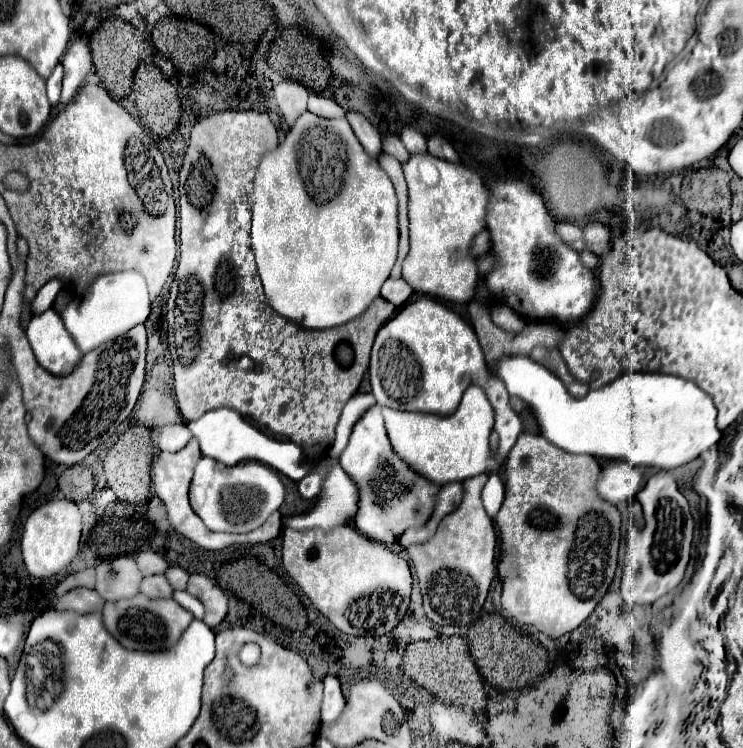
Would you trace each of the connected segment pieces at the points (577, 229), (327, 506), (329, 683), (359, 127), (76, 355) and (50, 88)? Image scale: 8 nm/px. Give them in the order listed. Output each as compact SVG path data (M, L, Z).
M559 222L559 224L557 224L557 232L559 232L559 236L561 236L571 248L575 248L577 252L583 252L583 250L585 250L585 238L583 238L581 226L571 224L571 222Z
M333 466L329 472L323 490L317 498L317 504L307 512L299 516L285 516L283 518L283 528L293 528L293 530L309 530L309 528L321 528L321 530L331 530L337 528L341 520L343 526L355 516L355 506L357 506L357 488L353 482L349 482L349 476L341 470L341 466Z
M325 676L323 684L325 684L325 696L323 696L323 706L321 706L321 722L329 726L345 710L345 698L341 694L341 686L335 676Z
M347 112L347 120L355 132L355 136L359 138L361 146L365 148L365 152L369 152L369 156L379 156L383 152L381 148L381 134L369 124L369 120L357 112Z
M53 310L31 318L27 338L37 362L55 376L67 376L81 362L83 352L73 344L61 316Z
M57 64L57 68L53 70L53 74L47 78L47 96L49 96L49 102L51 102L53 106L59 104L61 78L63 78L63 68L61 68L61 64Z

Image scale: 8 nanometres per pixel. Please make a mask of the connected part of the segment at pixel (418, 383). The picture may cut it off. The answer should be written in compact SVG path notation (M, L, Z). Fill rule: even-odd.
M415 300L383 324L371 350L369 382L377 404L393 410L427 412L437 416L453 414L461 402L463 392L471 384L481 386L495 408L499 464L505 462L509 450L521 434L521 420L509 406L505 384L487 370L487 362L473 328L459 314L445 308L443 304L437 304L435 300Z

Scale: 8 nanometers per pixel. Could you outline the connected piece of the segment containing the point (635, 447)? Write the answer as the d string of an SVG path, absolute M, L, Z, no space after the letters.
M515 358L513 366L525 370L525 374L541 374L541 436L565 452L673 470L699 458L701 452L721 440L711 396L689 380L633 372L577 400L545 366L529 358Z

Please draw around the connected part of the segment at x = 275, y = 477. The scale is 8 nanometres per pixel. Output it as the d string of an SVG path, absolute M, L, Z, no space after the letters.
M201 458L189 488L189 500L195 514L213 532L251 532L285 502L285 486L279 474L261 462L243 462L225 466L211 458Z

